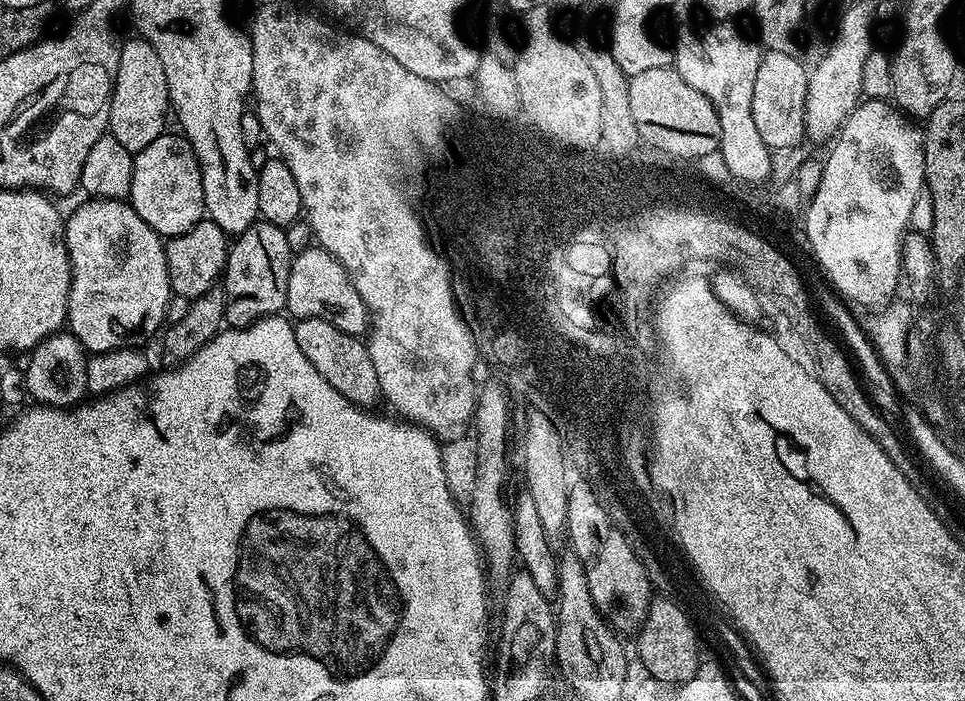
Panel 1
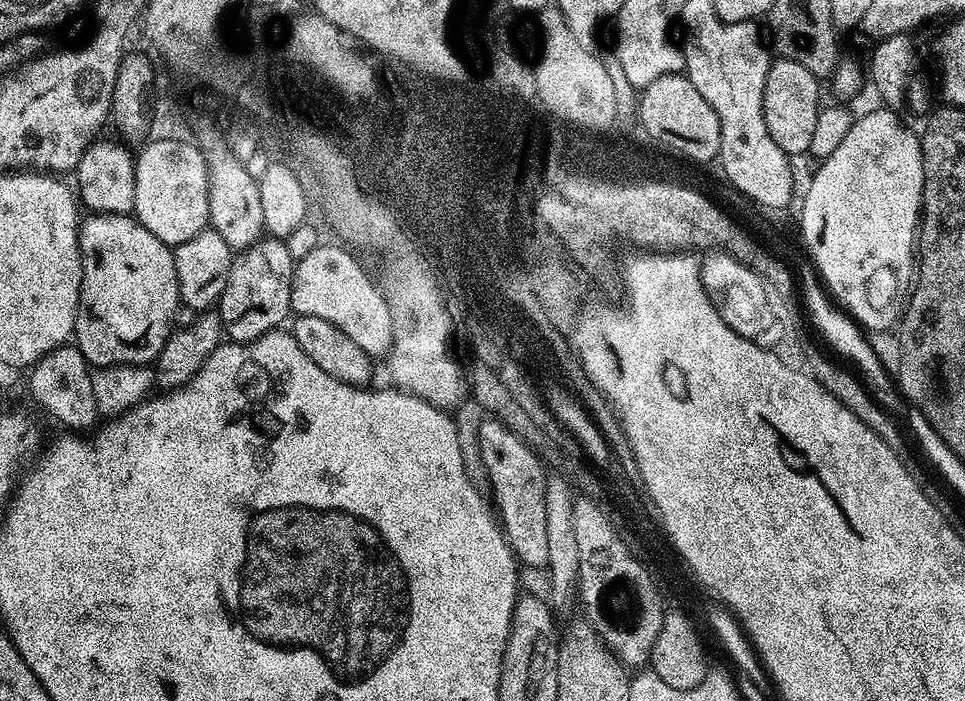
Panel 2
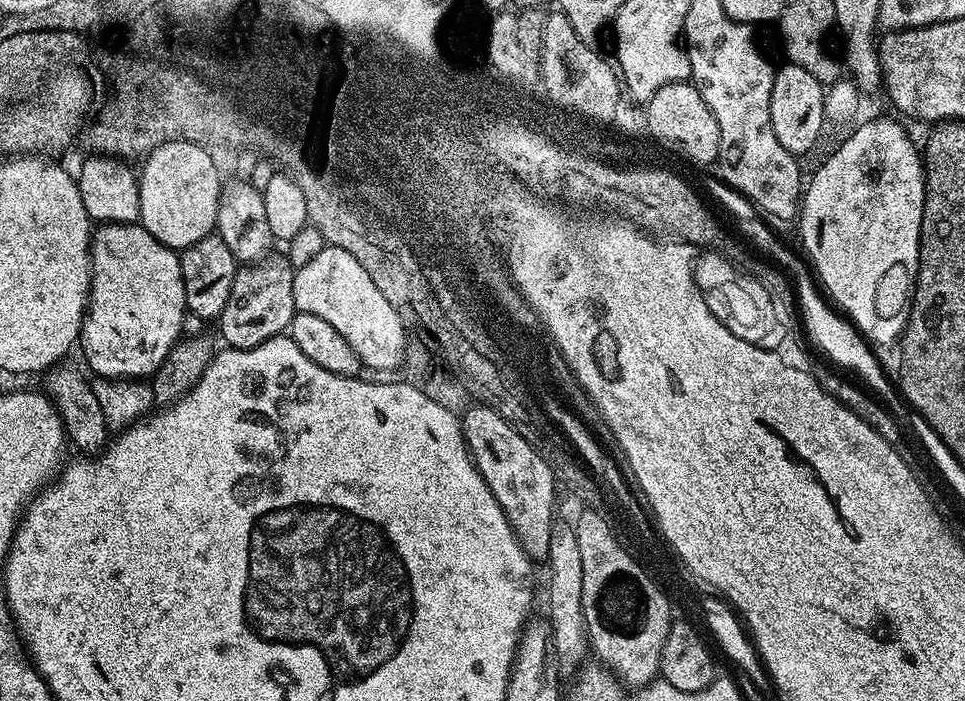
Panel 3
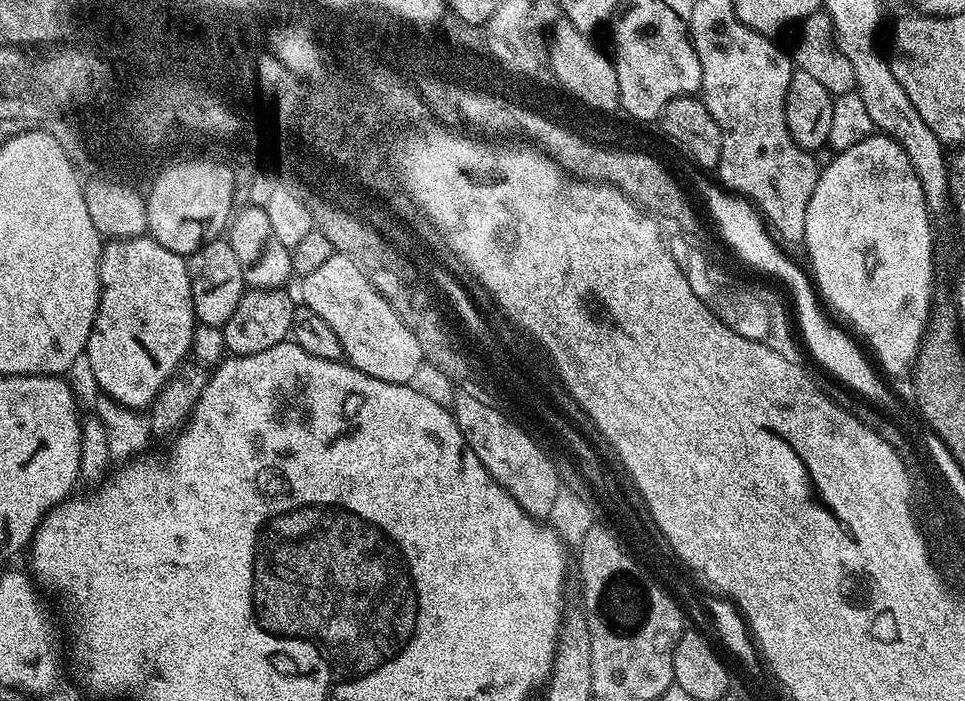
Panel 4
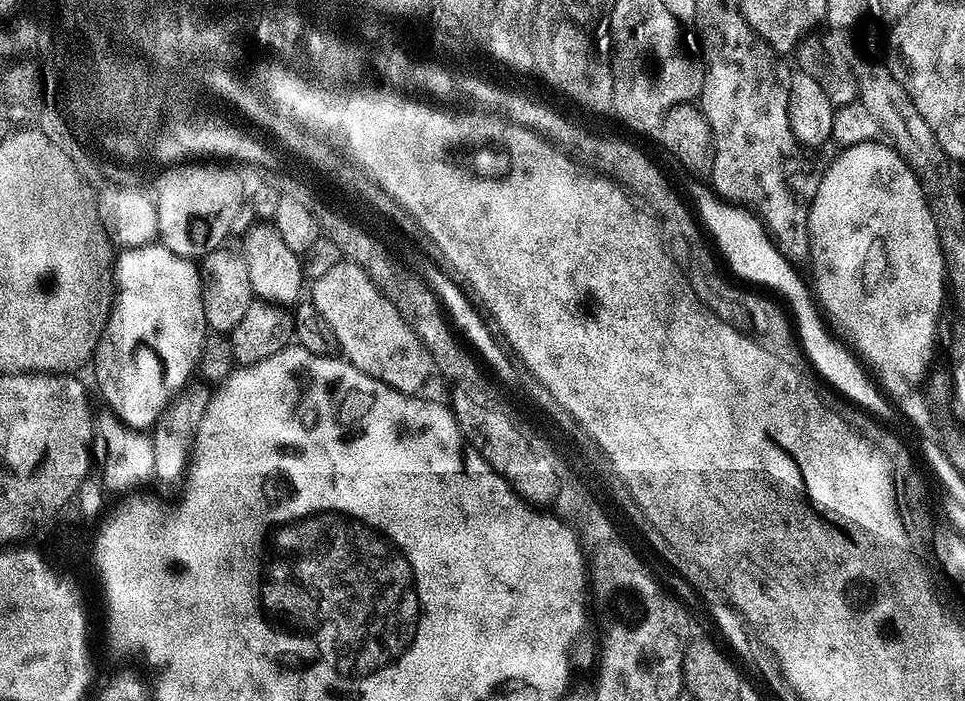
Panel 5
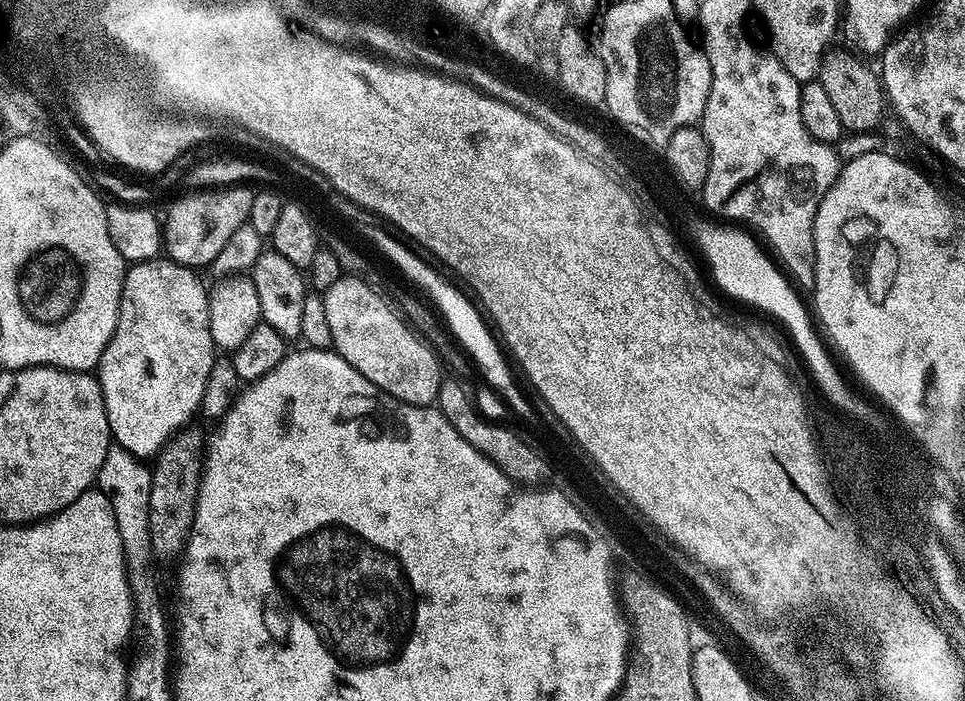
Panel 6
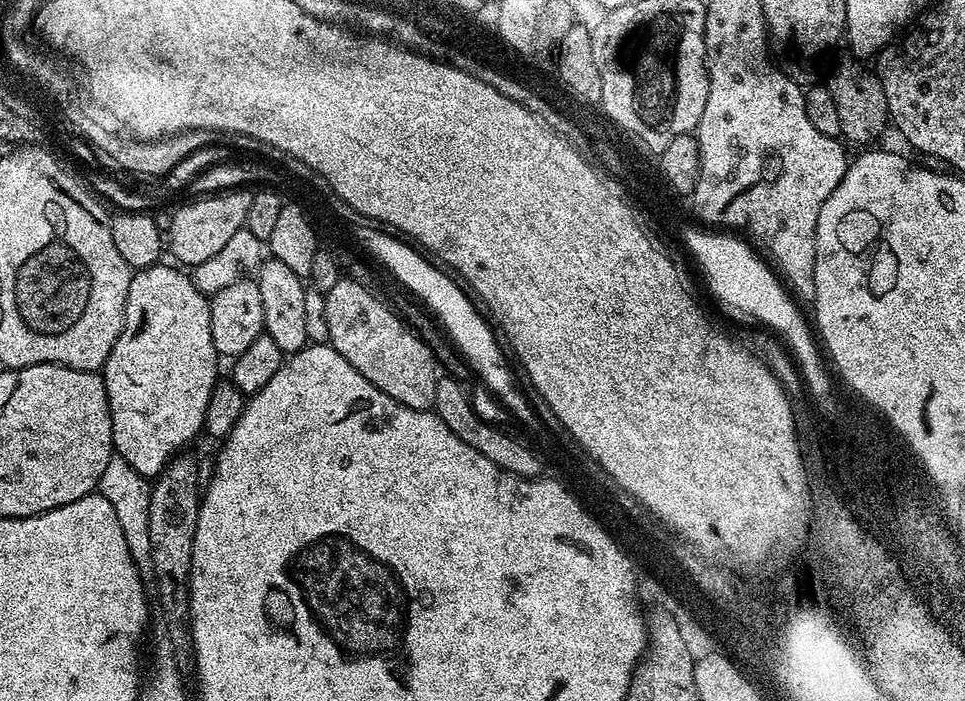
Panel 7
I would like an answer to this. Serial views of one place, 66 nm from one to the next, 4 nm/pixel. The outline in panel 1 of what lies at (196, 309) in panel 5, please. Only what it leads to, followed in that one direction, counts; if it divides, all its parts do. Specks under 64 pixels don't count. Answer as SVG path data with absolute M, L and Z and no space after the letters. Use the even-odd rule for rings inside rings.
M95 198L85 199L85 204L80 204L72 213L67 213L64 222L64 241L72 267L72 281L70 282L70 294L68 295L68 319L66 321L67 331L78 338L78 342L89 354L118 350L119 348L136 348L143 345L143 340L148 340L152 335L161 331L165 323L164 315L168 309L168 300L173 296L166 266L166 254L164 253L165 241L149 226L142 222L142 218L132 208L131 203L124 200L97 200Z

